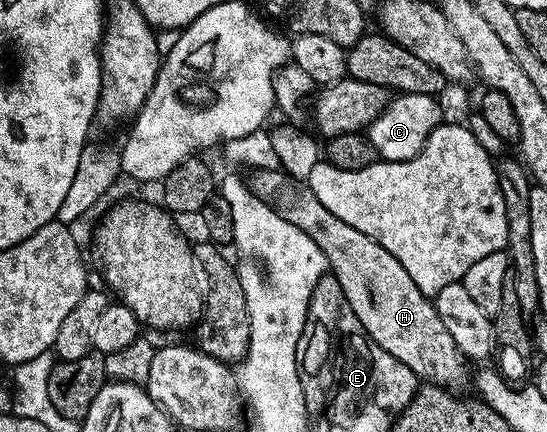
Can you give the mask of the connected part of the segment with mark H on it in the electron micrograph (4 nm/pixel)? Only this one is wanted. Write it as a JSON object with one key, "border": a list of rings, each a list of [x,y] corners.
{"border":[[[275,168],[255,169],[248,178],[248,185],[251,192],[258,197],[269,208],[298,230],[314,239],[315,245],[324,253],[327,258],[329,271],[342,288],[350,308],[354,311],[354,316],[358,322],[362,323],[362,328],[366,330],[368,339],[386,350],[391,357],[398,359],[403,365],[409,366],[412,373],[419,379],[426,382],[433,382],[449,390],[462,390],[467,382],[470,382],[470,372],[466,368],[467,363],[462,355],[454,338],[442,323],[442,318],[437,314],[435,303],[422,294],[413,278],[407,273],[398,258],[390,250],[386,250],[378,242],[374,242],[368,234],[363,234],[354,226],[349,226],[340,218],[330,213],[322,202],[318,201],[318,196],[305,181],[297,180],[285,171]]]}

